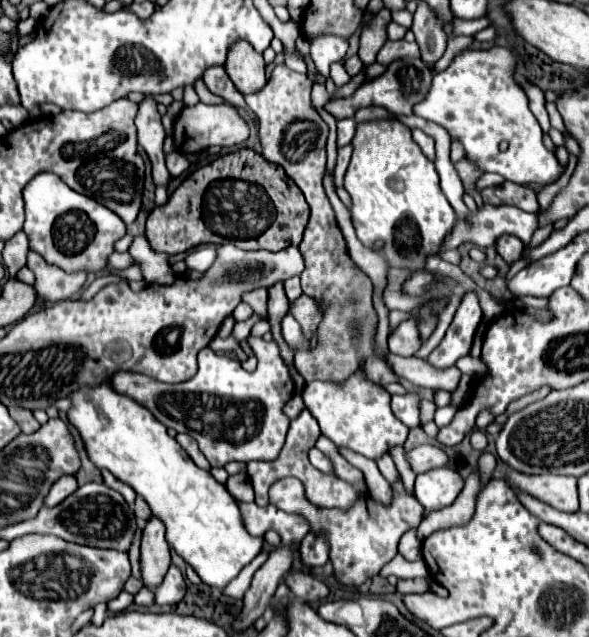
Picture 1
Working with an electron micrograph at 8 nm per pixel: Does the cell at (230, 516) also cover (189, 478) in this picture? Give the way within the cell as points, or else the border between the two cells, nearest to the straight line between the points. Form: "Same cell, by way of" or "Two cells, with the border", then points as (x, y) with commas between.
Same cell, by way of (207, 494)

